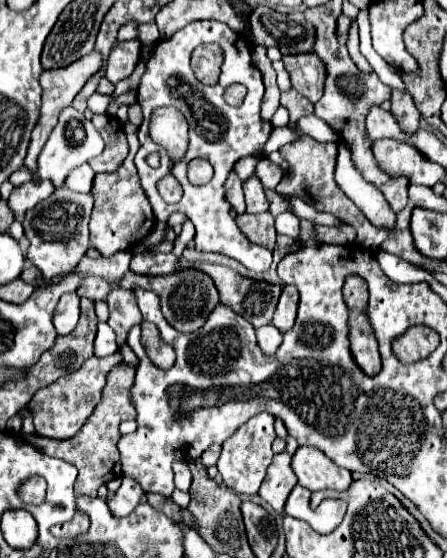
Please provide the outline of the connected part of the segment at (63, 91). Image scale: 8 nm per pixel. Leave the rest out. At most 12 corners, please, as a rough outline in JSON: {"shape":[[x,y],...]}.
{"shape":[[98,52],[40,74],[42,110],[26,166],[36,158],[64,106],[100,68]]}

